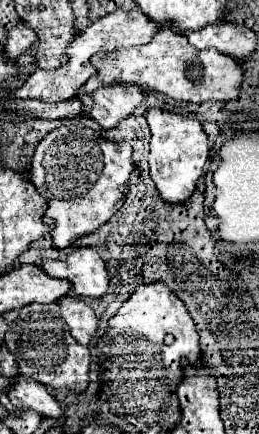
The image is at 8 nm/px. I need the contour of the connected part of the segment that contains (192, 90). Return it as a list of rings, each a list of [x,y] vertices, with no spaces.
[[[162,27],[150,43],[142,47],[118,49],[112,53],[98,53],[92,59],[96,73],[86,81],[86,91],[94,93],[100,87],[124,83],[138,85],[152,91],[160,91],[176,101],[228,101],[236,99],[242,87],[242,69],[236,59],[218,53],[216,49],[194,49],[184,35],[174,33],[170,27]]]

